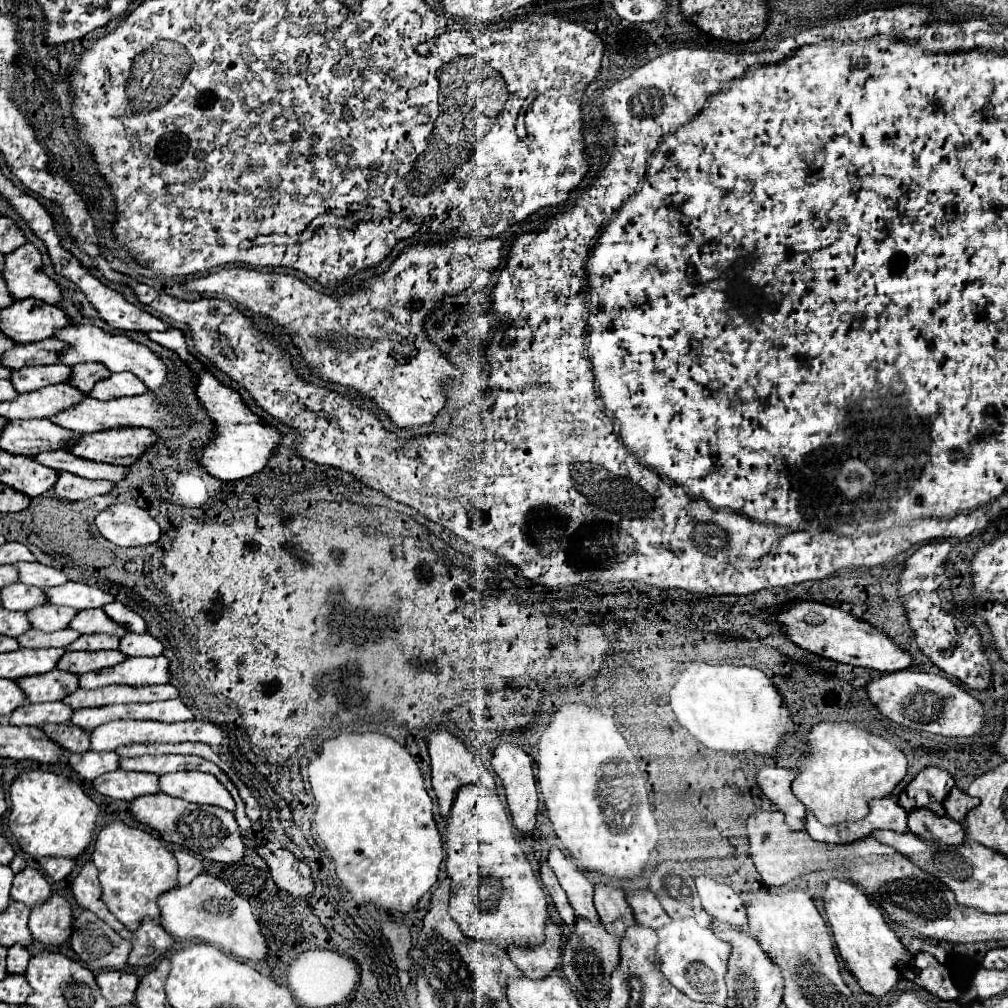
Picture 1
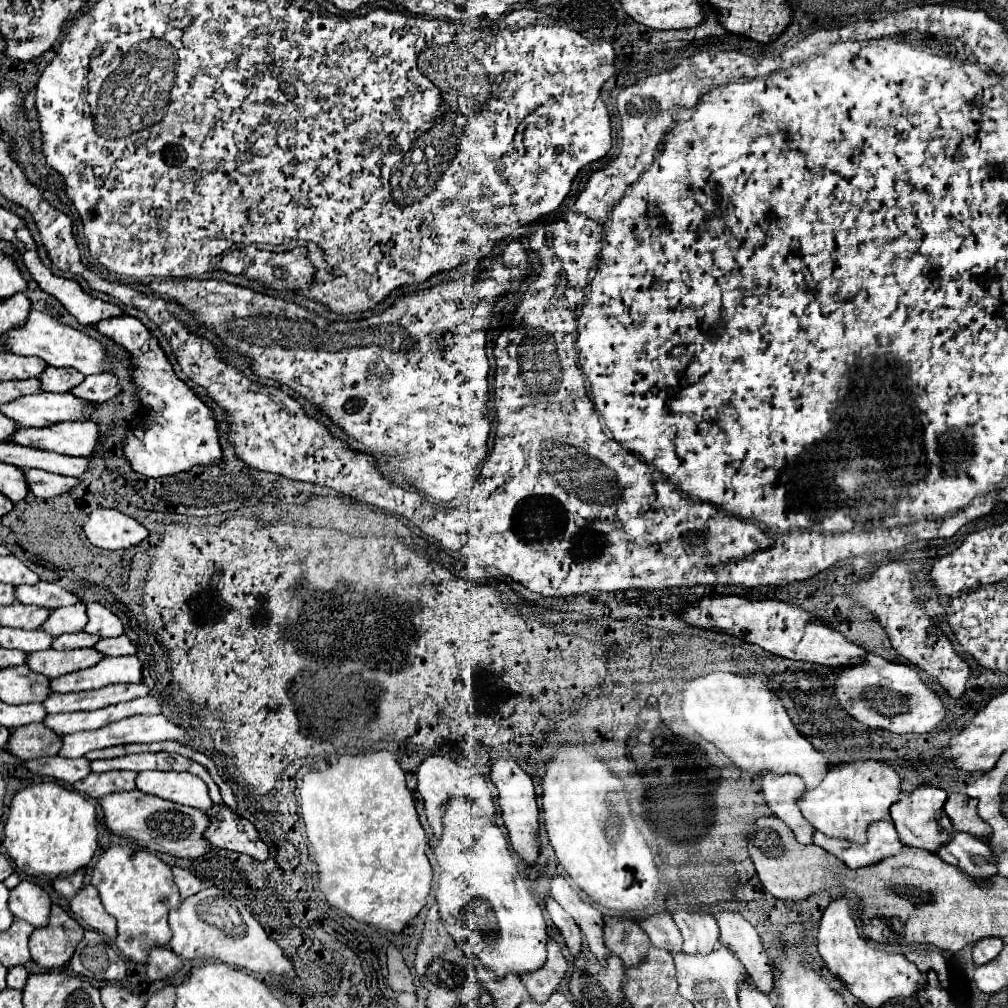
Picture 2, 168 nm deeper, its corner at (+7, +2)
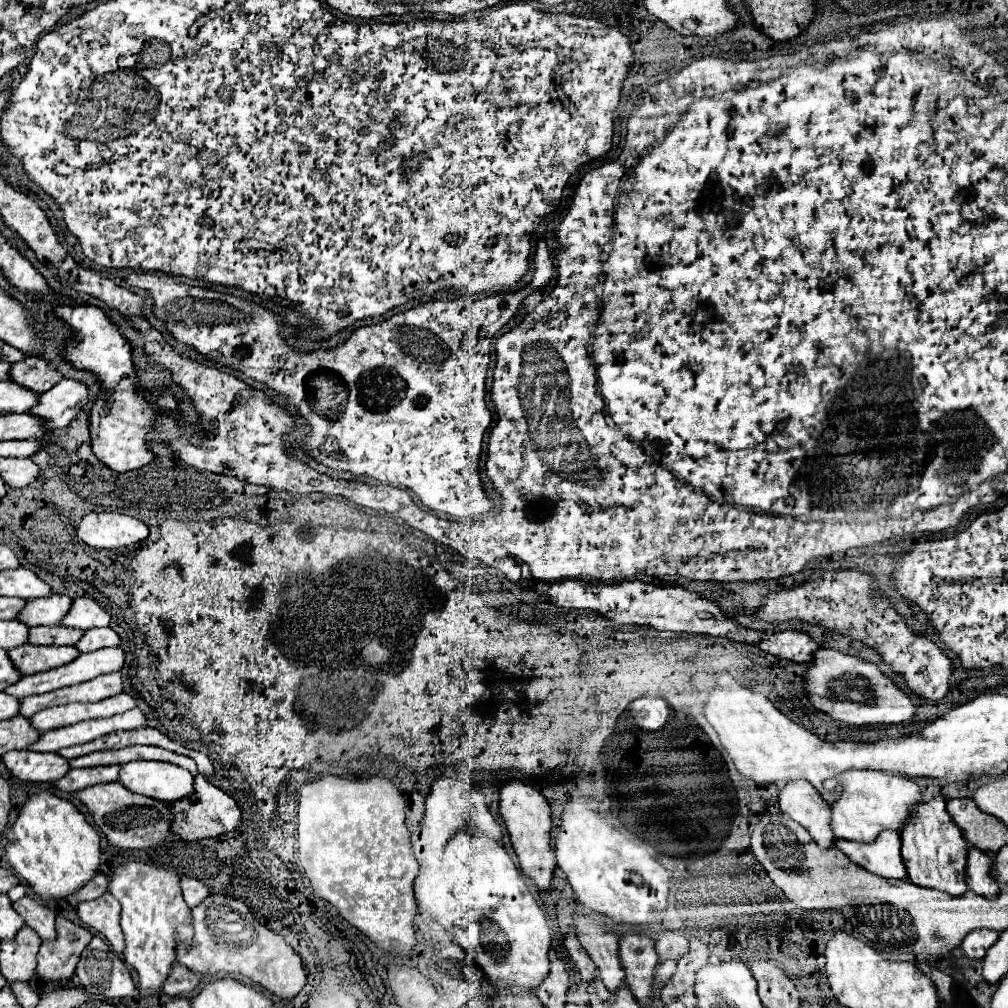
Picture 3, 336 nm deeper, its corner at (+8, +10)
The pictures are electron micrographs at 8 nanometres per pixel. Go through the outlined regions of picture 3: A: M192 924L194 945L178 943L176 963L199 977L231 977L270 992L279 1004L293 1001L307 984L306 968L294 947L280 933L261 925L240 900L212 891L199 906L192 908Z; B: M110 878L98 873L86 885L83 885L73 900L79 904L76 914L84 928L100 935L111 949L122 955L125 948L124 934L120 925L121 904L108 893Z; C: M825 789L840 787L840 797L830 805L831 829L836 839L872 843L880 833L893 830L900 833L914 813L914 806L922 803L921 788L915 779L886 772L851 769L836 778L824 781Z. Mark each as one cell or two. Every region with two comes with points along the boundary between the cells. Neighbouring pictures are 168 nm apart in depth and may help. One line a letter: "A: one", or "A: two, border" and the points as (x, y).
A: one
B: two, border (107, 893), (105, 892), (95, 899), (83, 900), (79, 903)
C: one

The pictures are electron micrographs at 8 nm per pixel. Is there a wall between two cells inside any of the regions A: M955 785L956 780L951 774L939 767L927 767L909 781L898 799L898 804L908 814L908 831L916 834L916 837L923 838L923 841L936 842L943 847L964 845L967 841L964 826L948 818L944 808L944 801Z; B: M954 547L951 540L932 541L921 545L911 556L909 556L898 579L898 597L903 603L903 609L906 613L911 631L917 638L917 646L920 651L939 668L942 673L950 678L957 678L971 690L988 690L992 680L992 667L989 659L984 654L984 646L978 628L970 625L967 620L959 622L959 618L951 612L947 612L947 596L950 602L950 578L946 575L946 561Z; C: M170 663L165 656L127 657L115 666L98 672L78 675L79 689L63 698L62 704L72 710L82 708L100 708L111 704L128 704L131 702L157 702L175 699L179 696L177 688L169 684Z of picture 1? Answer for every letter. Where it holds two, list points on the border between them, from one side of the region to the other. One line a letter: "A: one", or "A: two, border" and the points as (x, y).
A: two, border (908, 815), (916, 808), (929, 809), (937, 816), (946, 815)
B: one
C: two, border (168, 683), (137, 686), (109, 684), (94, 689), (79, 689)

